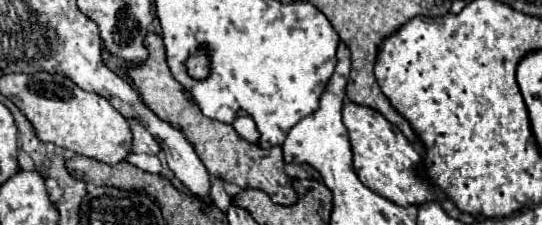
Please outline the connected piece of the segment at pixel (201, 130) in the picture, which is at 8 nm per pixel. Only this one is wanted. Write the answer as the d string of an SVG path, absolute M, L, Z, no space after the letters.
M148 34L146 38L146 48L150 52L148 62L144 66L136 66L130 70L130 78L134 80L136 90L140 92L144 104L164 122L168 122L174 128L180 128L184 136L188 138L190 144L194 144L196 154L204 162L206 170L212 176L218 176L226 182L238 184L240 188L258 188L264 190L276 204L282 206L292 206L298 202L298 194L292 186L294 178L290 178L284 172L284 158L282 158L282 148L272 146L272 148L260 148L236 134L236 130L230 124L220 124L216 120L206 118L198 104L182 94L182 86L174 80L168 64L166 64L166 50L164 42L158 34Z

